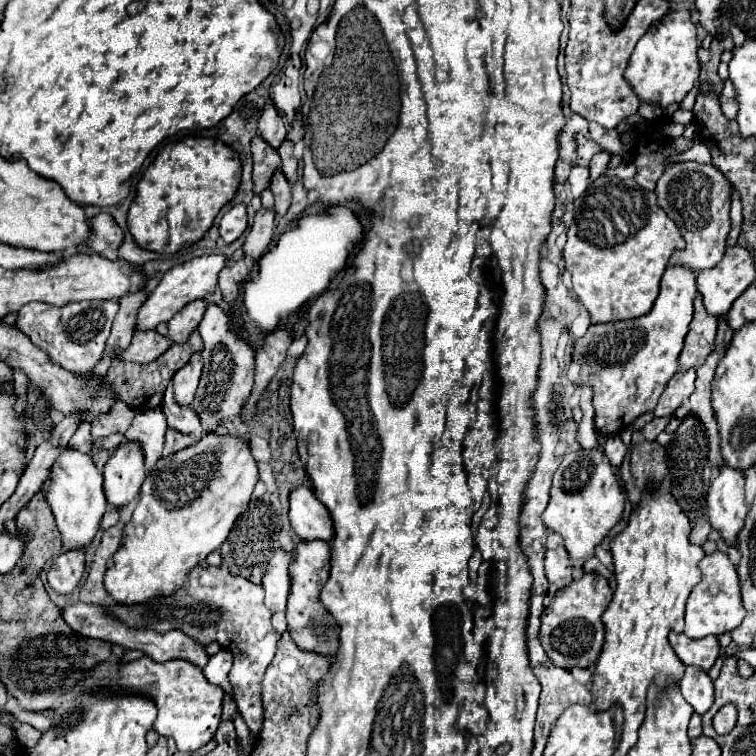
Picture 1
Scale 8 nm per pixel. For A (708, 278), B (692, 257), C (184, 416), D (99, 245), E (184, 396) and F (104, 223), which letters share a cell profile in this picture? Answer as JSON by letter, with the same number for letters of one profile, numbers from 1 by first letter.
{"A":1,"B":2,"C":3,"D":4,"E":5,"F":4}

